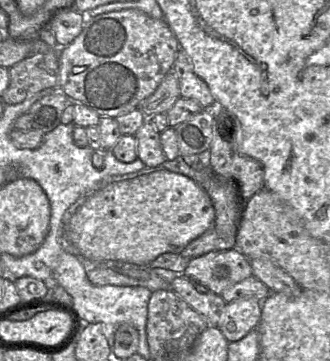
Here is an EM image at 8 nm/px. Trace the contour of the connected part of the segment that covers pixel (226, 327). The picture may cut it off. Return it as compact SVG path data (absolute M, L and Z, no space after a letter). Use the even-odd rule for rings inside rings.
M241 299L226 303L217 328L228 342L235 342L256 329L261 317L261 305L255 299Z

